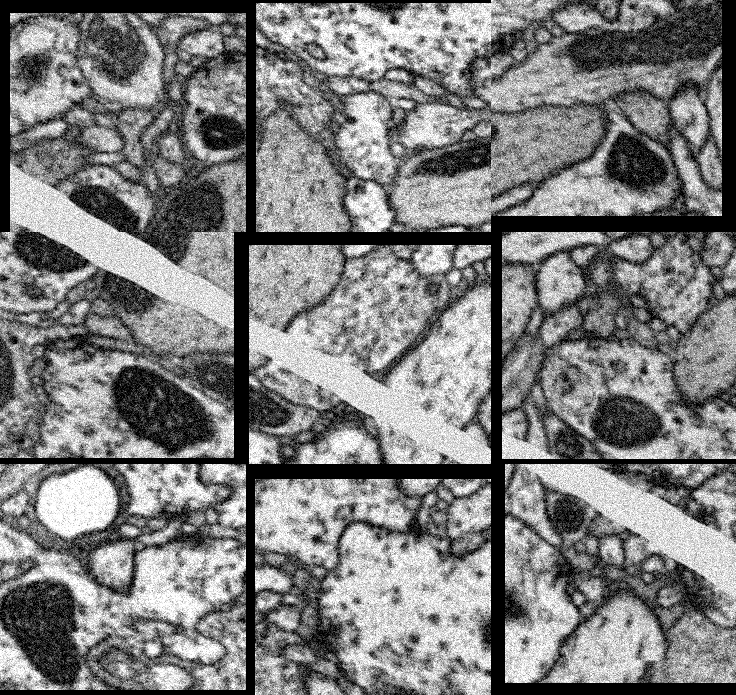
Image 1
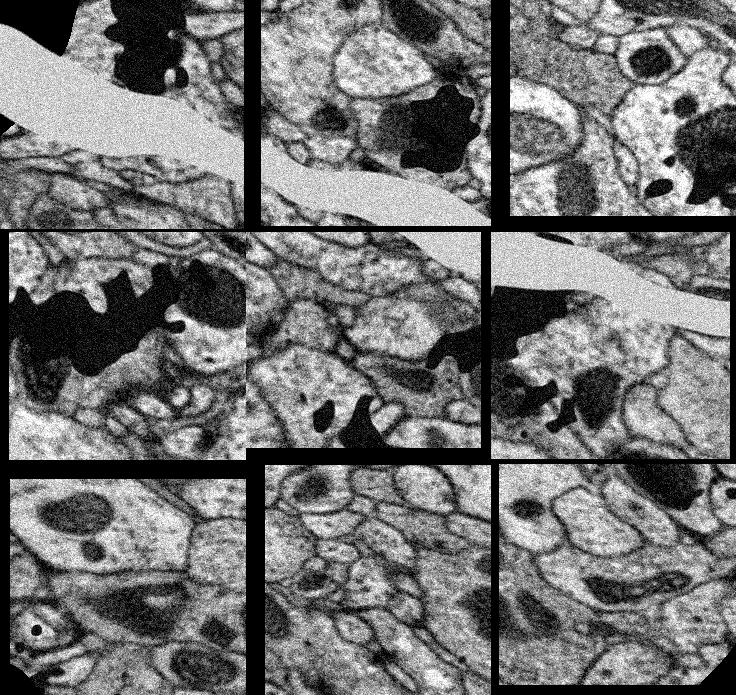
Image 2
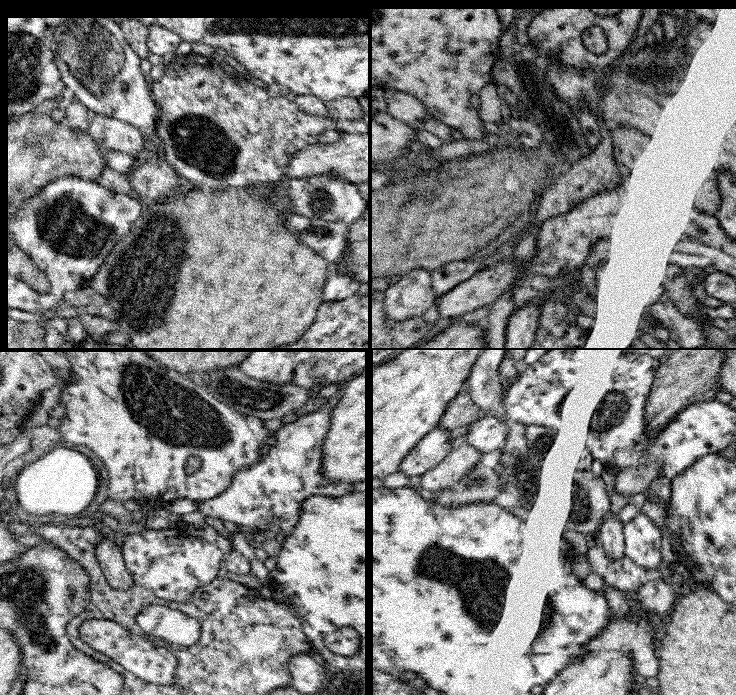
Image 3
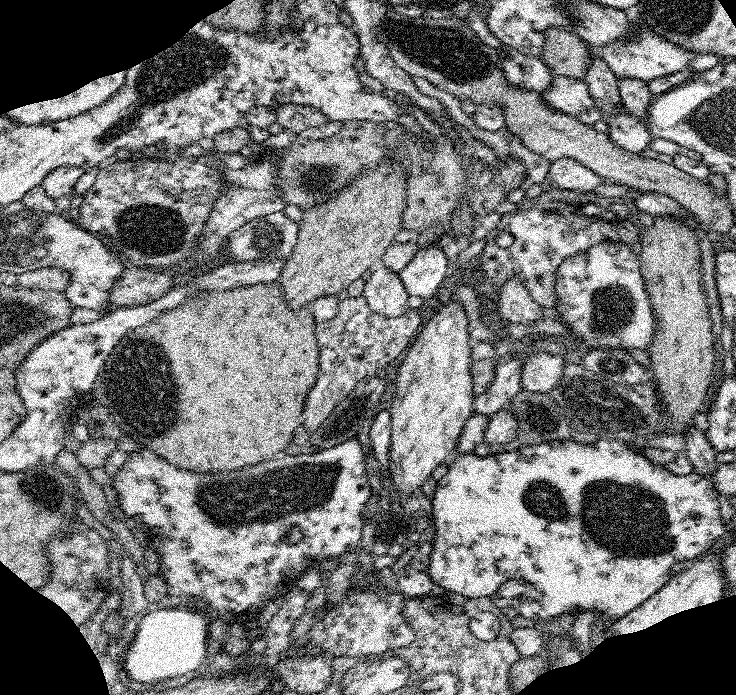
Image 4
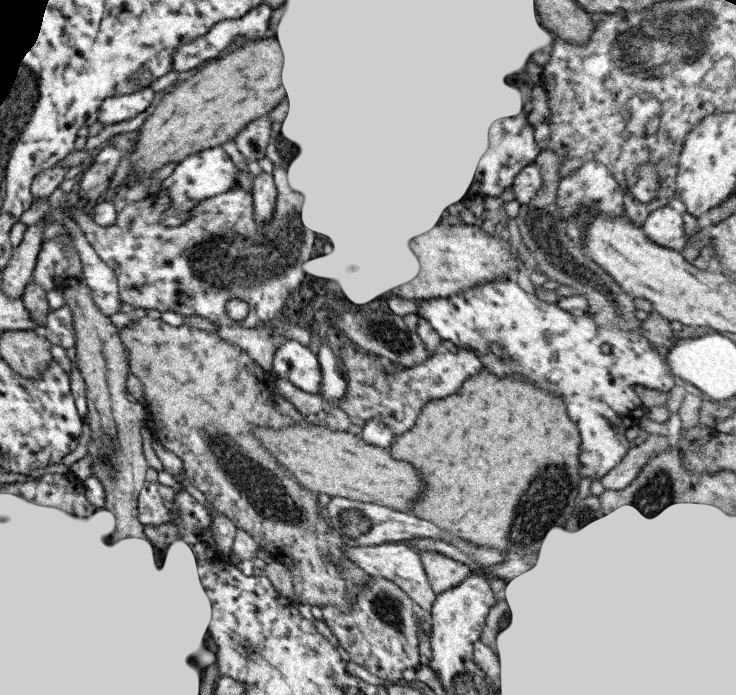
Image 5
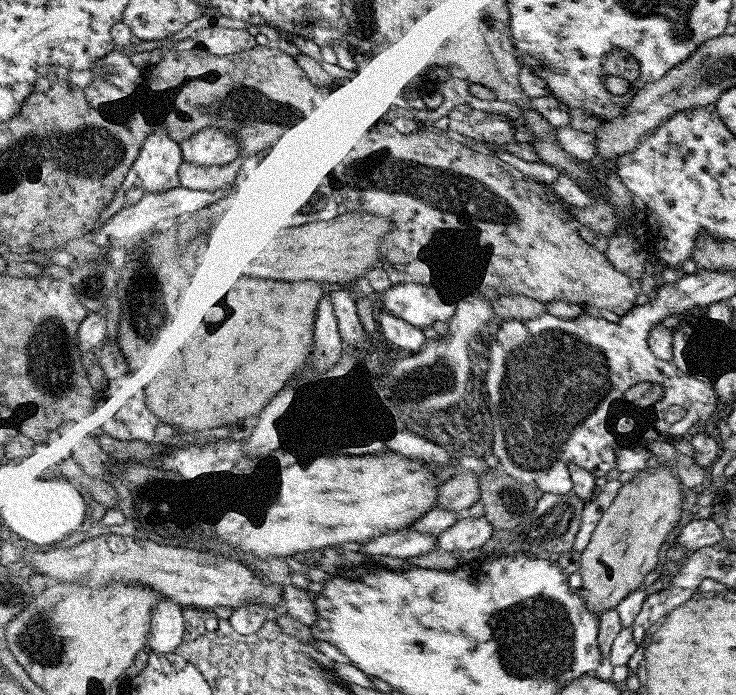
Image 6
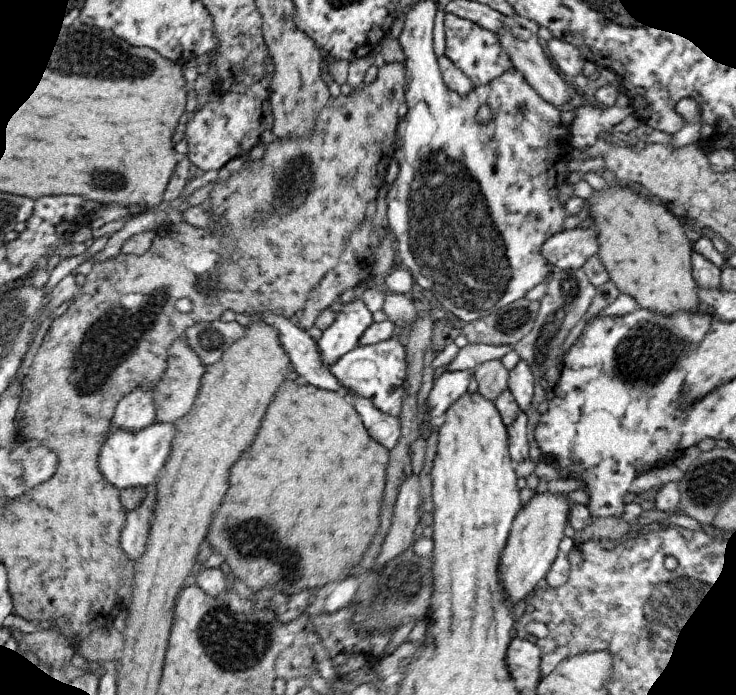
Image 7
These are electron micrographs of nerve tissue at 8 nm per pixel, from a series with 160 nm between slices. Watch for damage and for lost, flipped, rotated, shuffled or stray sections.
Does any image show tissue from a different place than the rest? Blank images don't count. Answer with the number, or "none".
2

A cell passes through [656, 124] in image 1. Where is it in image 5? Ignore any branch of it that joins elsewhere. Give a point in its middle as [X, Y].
[24, 353]

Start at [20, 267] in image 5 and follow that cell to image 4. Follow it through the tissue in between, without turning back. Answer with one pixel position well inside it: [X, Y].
[634, 94]

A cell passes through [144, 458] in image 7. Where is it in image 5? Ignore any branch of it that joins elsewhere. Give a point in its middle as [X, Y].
[457, 613]

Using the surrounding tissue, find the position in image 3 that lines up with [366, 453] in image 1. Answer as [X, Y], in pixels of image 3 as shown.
[334, 434]

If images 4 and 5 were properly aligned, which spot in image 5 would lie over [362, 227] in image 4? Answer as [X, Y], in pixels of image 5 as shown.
[279, 443]

